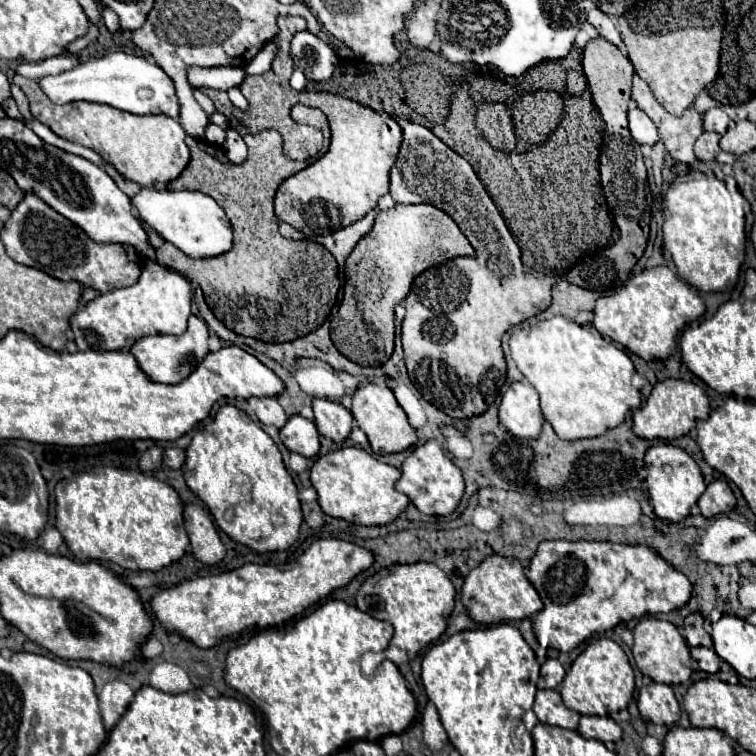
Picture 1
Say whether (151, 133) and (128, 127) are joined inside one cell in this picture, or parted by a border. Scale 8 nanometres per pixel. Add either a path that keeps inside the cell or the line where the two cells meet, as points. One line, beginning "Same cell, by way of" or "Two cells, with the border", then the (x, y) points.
Same cell, by way of (139, 130)

